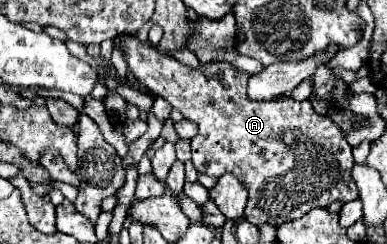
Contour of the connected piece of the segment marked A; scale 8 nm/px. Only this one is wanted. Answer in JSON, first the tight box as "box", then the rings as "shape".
{"box":[113,33,359,225],"shape":[[[121,33],[113,39],[113,45],[121,49],[129,71],[135,79],[145,85],[155,95],[167,99],[173,107],[177,107],[185,119],[199,125],[199,135],[191,139],[191,153],[193,165],[199,173],[217,177],[225,173],[233,173],[247,189],[249,201],[245,207],[245,219],[253,225],[281,225],[291,219],[299,219],[309,213],[313,207],[329,207],[335,201],[349,203],[359,197],[357,185],[353,183],[351,169],[353,169],[353,153],[351,145],[341,135],[341,129],[333,125],[325,115],[319,115],[311,101],[295,101],[291,97],[279,97],[277,101],[249,101],[245,97],[245,81],[249,73],[241,73],[233,69],[229,63],[211,61],[201,65],[199,69],[189,69],[187,65],[179,63],[173,57],[161,57],[155,47],[147,45],[145,41],[137,39],[135,35]]]}

